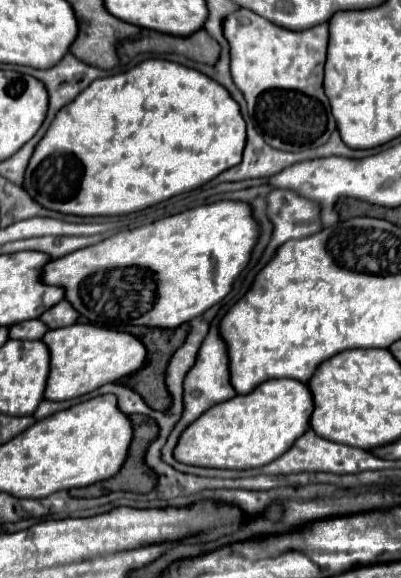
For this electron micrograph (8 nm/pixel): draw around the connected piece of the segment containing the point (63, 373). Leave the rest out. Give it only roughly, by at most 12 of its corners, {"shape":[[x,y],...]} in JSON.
{"shape":[[68,300],[46,310],[44,398],[80,398],[138,372],[128,332],[76,324]]}

